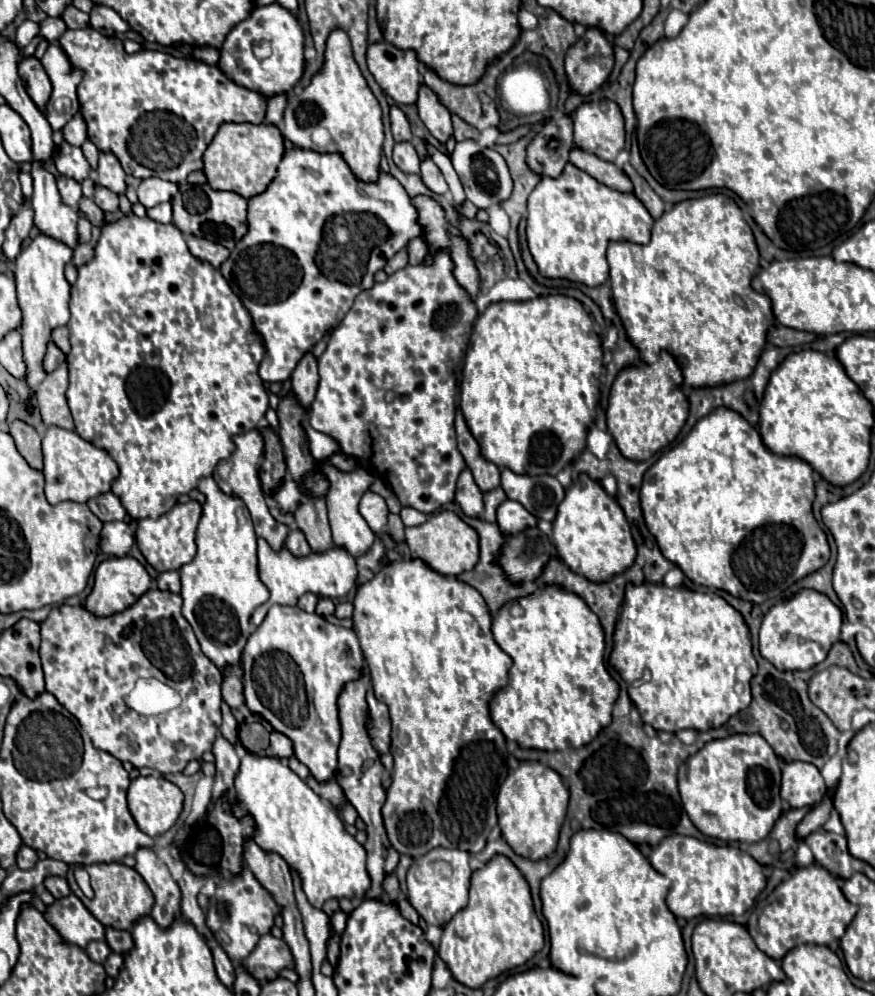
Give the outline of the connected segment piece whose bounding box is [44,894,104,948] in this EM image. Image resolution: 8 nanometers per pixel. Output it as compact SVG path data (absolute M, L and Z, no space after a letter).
M74 894L56 900L44 916L50 920L50 924L54 924L54 928L58 928L60 936L68 944L84 948L92 940L104 940L104 926L88 912L82 902L78 902Z

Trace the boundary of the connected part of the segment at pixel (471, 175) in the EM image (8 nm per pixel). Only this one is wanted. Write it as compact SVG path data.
M462 140L462 142L456 142L456 148L454 148L450 160L452 160L452 166L464 186L466 198L472 200L478 208L488 208L490 204L502 202L510 196L512 178L510 178L504 158L496 150L482 148L476 140Z

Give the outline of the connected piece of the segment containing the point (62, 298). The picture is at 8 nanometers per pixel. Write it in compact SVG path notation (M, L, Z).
M40 232L30 242L30 246L18 254L18 258L14 262L18 304L24 314L20 334L22 334L24 360L26 360L26 366L30 368L30 372L26 376L28 386L38 386L46 378L46 372L42 372L42 358L46 352L50 330L56 326L64 326L70 320L70 310L68 310L70 284L64 278L64 266L72 260L72 254L74 254L74 250L70 246Z

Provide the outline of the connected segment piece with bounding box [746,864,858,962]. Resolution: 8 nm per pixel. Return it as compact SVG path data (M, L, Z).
M812 864L798 868L788 880L784 880L770 896L770 902L754 910L748 920L748 932L756 946L772 960L782 962L784 954L800 944L830 946L840 940L846 926L856 916L858 908L846 900L836 878L822 866Z

